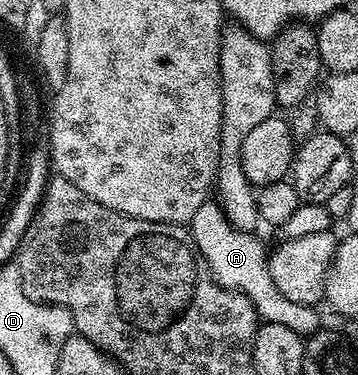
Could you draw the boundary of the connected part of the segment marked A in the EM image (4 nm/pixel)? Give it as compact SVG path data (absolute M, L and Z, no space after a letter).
M215 200L205 201L198 211L194 211L190 232L196 250L206 259L212 278L223 289L233 289L246 295L250 303L254 303L256 316L261 322L282 323L282 327L290 327L290 331L301 335L311 335L321 328L322 321L313 306L290 303L290 299L286 299L286 295L274 287L274 279L270 279L268 270L268 253L263 243L255 237L257 234L235 229Z

